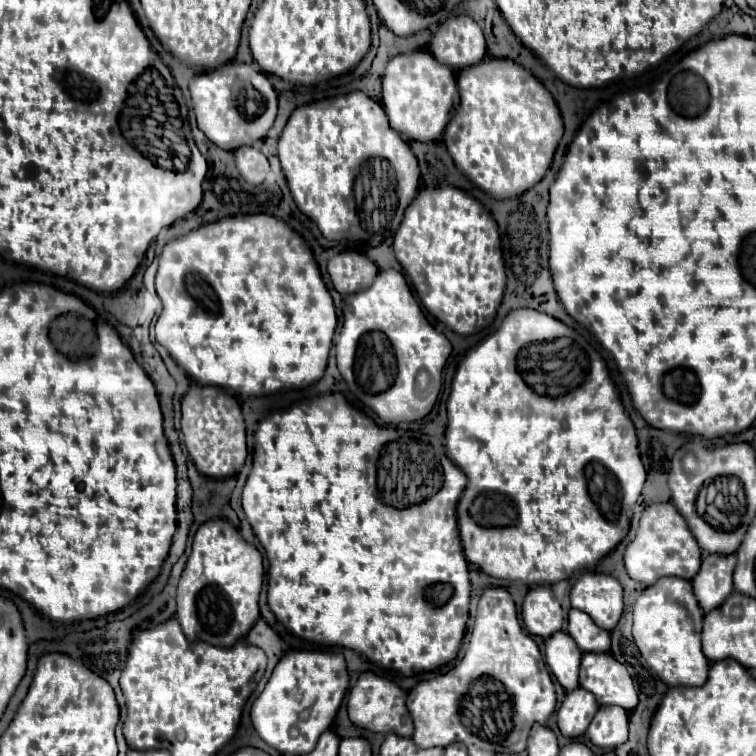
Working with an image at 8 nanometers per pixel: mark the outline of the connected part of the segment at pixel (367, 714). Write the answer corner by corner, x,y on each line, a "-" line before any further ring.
363,672
357,680
357,684
351,688
349,698
347,698
347,708
349,708
349,718
353,724
359,728
371,730
371,732
395,732
399,736
411,736
413,734
413,720
411,714
405,706
407,692
401,690
393,680
381,678
373,672

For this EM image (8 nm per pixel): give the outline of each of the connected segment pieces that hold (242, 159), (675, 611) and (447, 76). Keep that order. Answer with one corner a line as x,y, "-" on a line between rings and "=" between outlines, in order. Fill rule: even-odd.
239,146
233,154
235,154
237,170
245,182
257,186
265,180
269,172
269,162
265,154
261,154
261,150
257,150
255,146
=
659,578
653,586
645,588
643,594
637,598
633,606
633,638
635,644
649,664
649,668
667,684
667,686
703,686
707,672
709,672
709,660
705,658
701,650
701,622
703,612
697,606
697,598
693,594
693,586
689,580
683,578
=
415,50
409,54
397,54
387,62
383,74
383,108
389,124
405,140
439,140
447,122
451,120
453,106
459,100
455,72
449,66
441,66
429,52

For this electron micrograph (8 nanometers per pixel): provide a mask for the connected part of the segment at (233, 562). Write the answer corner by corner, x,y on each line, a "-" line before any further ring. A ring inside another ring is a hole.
213,518
201,524
199,530
195,532
193,550
177,586
177,620
181,622
185,636
191,642
203,640
213,646
223,646
223,648
233,646
249,632
249,628
259,618
257,600
259,600
261,584
263,584
263,558
259,550
247,544
237,532
237,528
225,518

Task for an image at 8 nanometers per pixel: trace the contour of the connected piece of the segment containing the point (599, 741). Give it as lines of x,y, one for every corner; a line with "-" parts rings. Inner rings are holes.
601,706
587,728
589,740
599,748
617,748
627,740
627,712
621,706

